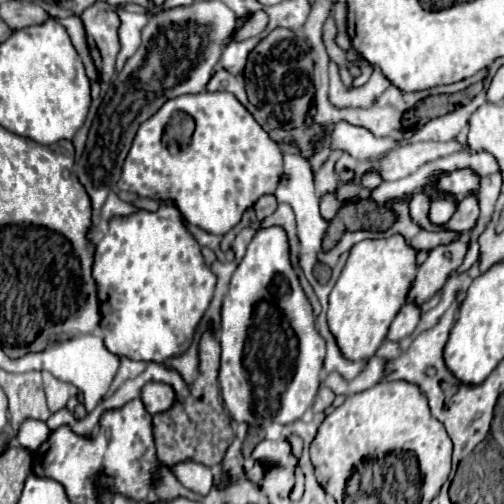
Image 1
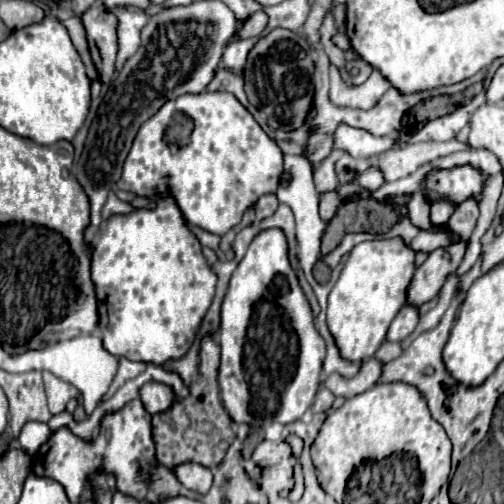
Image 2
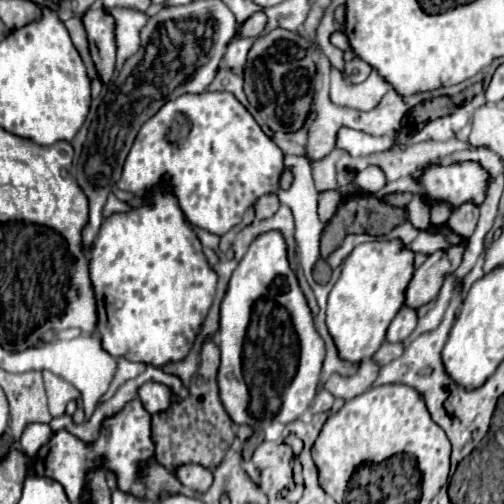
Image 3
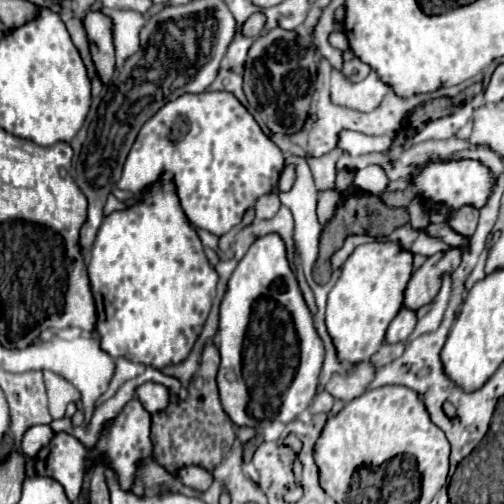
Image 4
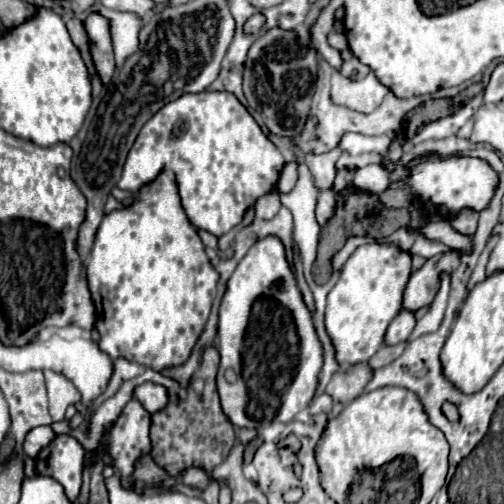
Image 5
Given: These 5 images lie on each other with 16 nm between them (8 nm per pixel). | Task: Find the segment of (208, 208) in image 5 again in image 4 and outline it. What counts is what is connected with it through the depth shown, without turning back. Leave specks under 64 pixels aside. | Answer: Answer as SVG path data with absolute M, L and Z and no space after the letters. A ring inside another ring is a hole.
M230 92L184 94L164 104L138 132L126 158L120 190L142 194L156 184L162 172L172 172L176 194L188 222L216 236L240 224L242 214L264 194L278 192L278 178L284 170L280 148L262 132L252 114ZM182 116L190 130L180 144L168 140L174 118Z

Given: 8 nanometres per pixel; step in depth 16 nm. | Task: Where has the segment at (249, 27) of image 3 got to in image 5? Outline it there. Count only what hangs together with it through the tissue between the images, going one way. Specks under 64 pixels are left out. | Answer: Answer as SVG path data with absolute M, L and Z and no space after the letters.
M256 12L256 14L254 14L254 16L250 16L250 18L248 18L248 22L244 24L244 32L246 32L246 34L252 34L252 36L256 36L256 34L260 34L260 32L262 32L262 28L264 28L264 22L266 22L264 14Z

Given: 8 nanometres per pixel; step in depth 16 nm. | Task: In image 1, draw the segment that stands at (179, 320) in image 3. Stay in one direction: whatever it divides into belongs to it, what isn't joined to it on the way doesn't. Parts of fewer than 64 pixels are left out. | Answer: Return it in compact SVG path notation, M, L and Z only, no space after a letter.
M164 202L158 212L140 210L128 218L112 218L108 234L96 242L94 280L98 282L98 298L102 312L104 344L110 352L130 360L164 362L188 350L194 330L204 316L216 286L216 276L204 264L200 246L184 228L182 216L174 204Z

